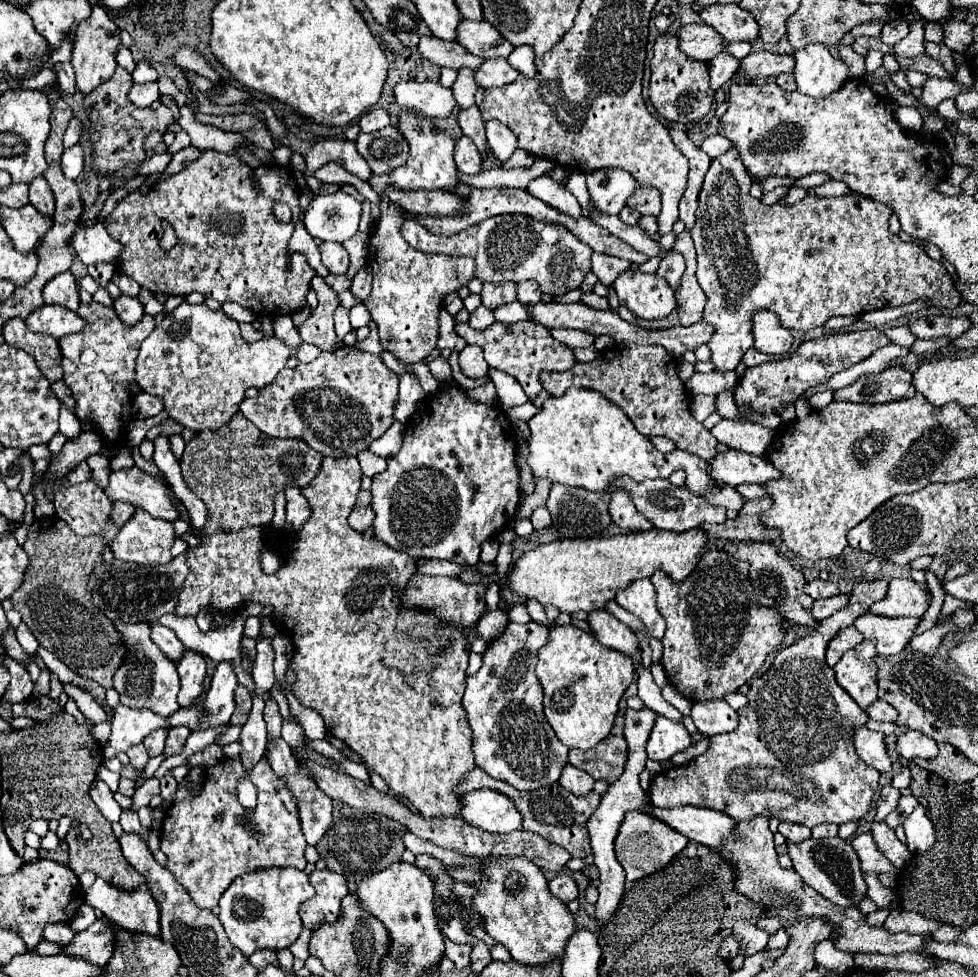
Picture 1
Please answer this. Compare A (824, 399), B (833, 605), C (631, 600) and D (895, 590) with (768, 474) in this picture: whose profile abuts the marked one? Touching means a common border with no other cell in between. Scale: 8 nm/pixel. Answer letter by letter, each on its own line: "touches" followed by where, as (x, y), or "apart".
A: apart
B: apart
C: apart
D: apart

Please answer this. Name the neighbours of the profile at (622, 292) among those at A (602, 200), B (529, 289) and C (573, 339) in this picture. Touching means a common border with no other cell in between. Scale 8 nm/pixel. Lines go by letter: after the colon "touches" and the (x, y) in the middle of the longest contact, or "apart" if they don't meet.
A: apart
B: apart
C: apart

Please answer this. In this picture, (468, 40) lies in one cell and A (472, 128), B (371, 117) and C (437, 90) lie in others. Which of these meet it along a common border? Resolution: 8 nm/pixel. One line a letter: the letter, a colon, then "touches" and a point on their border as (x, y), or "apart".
A: apart
B: apart
C: apart

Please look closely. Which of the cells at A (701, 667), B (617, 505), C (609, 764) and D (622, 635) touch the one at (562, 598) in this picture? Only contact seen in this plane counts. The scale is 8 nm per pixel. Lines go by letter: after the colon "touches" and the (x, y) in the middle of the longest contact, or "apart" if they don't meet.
A: touches (672, 577)
B: touches (639, 530)
C: apart
D: touches (596, 609)

